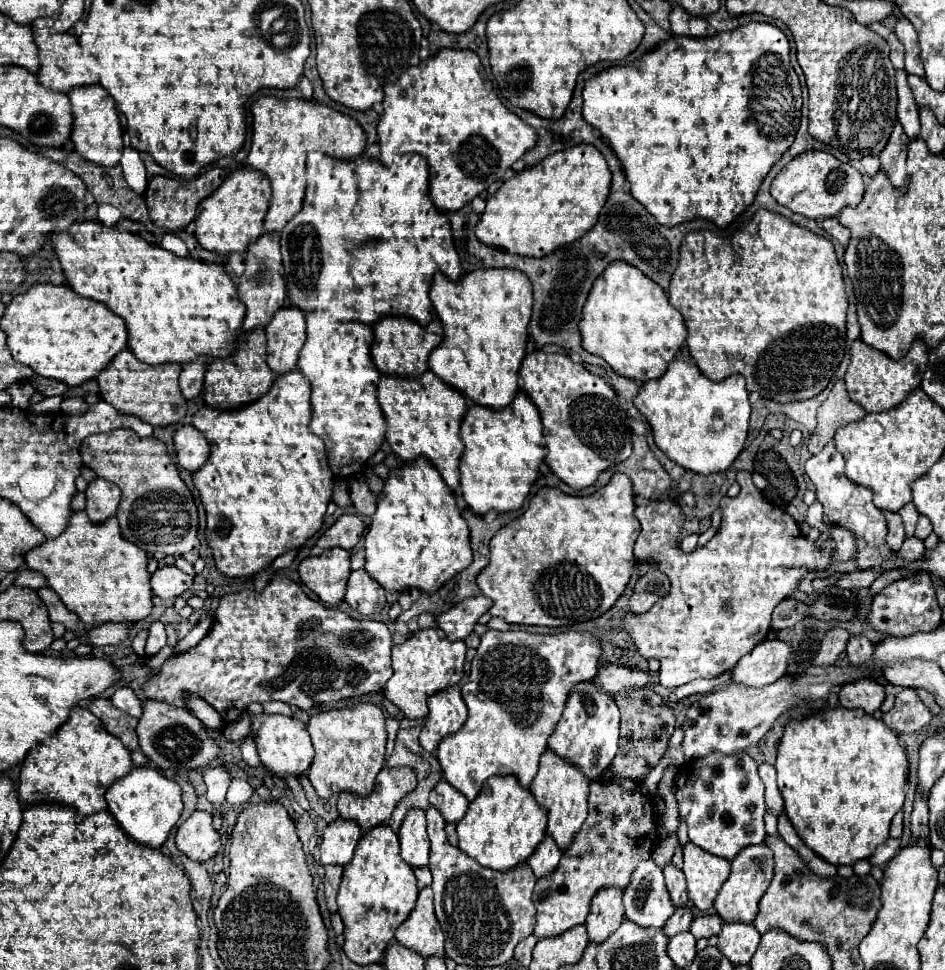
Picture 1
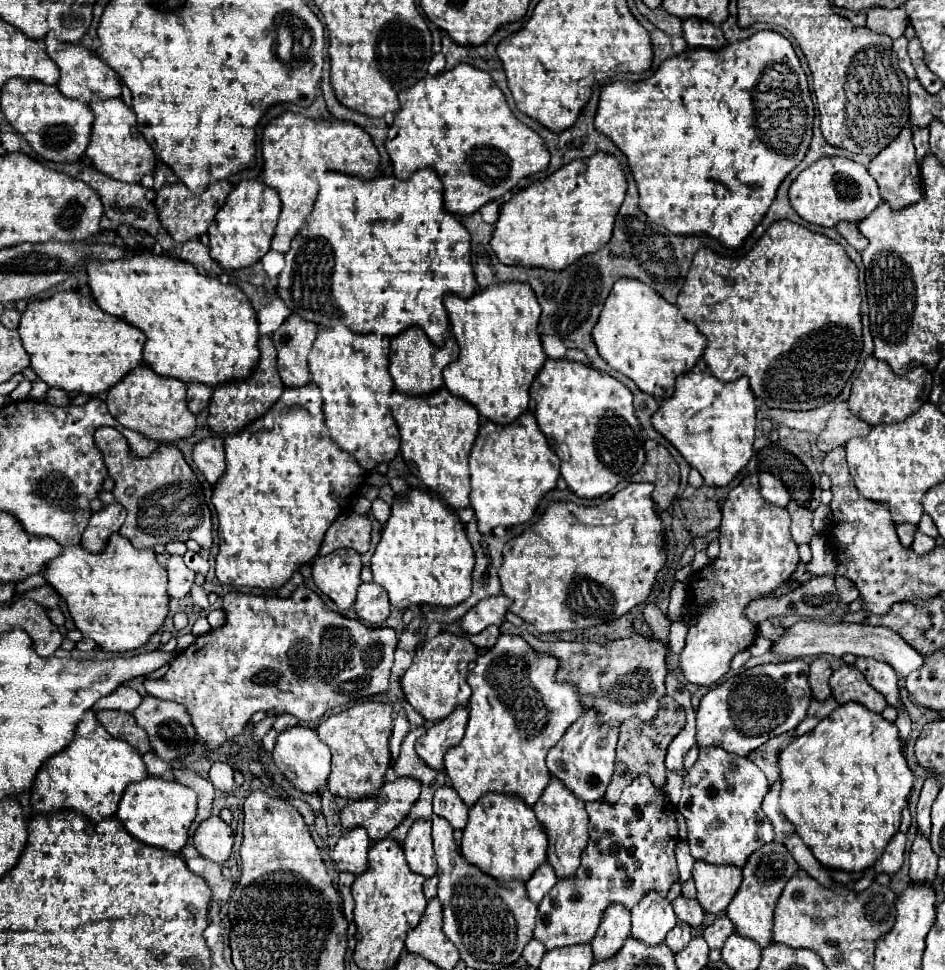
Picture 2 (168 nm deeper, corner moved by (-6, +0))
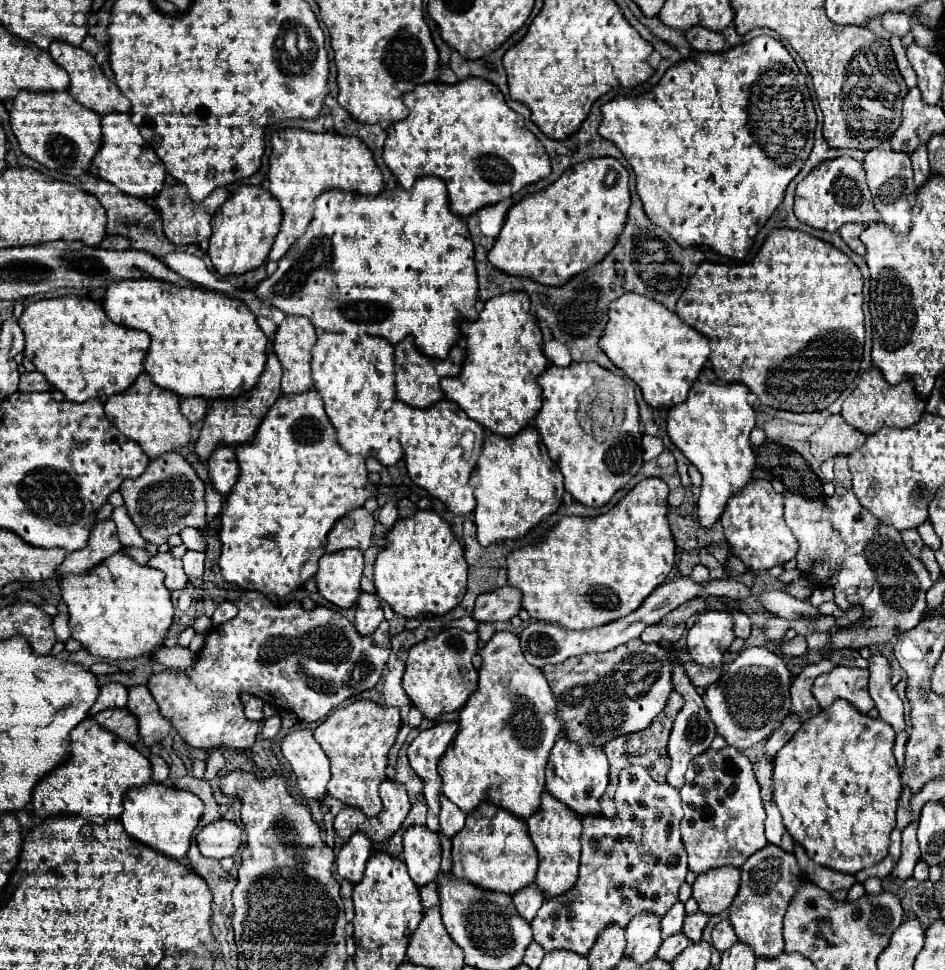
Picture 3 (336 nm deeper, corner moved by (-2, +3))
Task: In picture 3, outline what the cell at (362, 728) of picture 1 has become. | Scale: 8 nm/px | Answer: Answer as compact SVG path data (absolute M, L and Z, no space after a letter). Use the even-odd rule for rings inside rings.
M355 701L347 707L331 711L329 717L315 729L315 739L331 761L331 781L327 793L349 807L361 809L367 817L375 817L381 811L377 787L385 781L387 755L399 729L399 709L381 707L373 701Z

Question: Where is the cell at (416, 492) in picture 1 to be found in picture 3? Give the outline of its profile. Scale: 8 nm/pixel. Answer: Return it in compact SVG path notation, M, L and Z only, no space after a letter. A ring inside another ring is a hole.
M419 511L409 519L399 519L393 525L393 529L387 533L385 541L387 545L377 555L377 561L375 561L373 583L375 583L377 595L385 599L397 615L407 617L407 619L429 615L429 613L445 615L447 611L459 605L467 589L467 563L463 557L463 547L453 537L451 527L435 511Z

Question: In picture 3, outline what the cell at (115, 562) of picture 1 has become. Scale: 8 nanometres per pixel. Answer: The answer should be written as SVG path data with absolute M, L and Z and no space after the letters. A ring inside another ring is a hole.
M123 551L111 555L107 561L97 565L95 569L83 573L83 575L67 575L61 579L61 593L63 601L69 607L71 615L71 635L95 657L103 657L107 661L115 659L137 659L143 655L155 655L163 647L165 635L173 623L175 607L171 603L171 593L163 585L163 573L135 563L131 557L127 557Z

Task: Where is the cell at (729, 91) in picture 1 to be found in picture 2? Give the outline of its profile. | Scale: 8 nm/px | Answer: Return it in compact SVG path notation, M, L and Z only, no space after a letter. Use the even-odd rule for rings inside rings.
M761 30L753 34L751 38L727 44L719 48L719 52L711 52L707 48L687 48L681 54L669 56L659 64L659 68L651 74L649 80L641 82L631 82L631 80L621 80L621 82L611 82L601 86L599 94L599 104L595 112L595 128L603 132L607 138L615 142L615 146L627 156L629 168L633 172L633 178L639 188L639 208L657 224L663 224L669 232L689 236L689 234L709 234L717 238L721 244L729 248L737 248L743 244L743 240L753 232L753 228L761 222L765 216L767 208L771 206L775 192L781 184L781 180L803 160L805 152L809 150L811 142L811 126L813 126L813 102L807 86L805 72L801 68L801 62L791 46L791 42L771 30Z

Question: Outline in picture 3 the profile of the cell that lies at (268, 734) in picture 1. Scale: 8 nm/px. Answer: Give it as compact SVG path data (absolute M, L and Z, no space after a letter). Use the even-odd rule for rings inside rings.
M297 729L289 733L281 747L285 759L297 775L297 785L307 799L323 799L329 783L329 759L315 741L311 729Z

